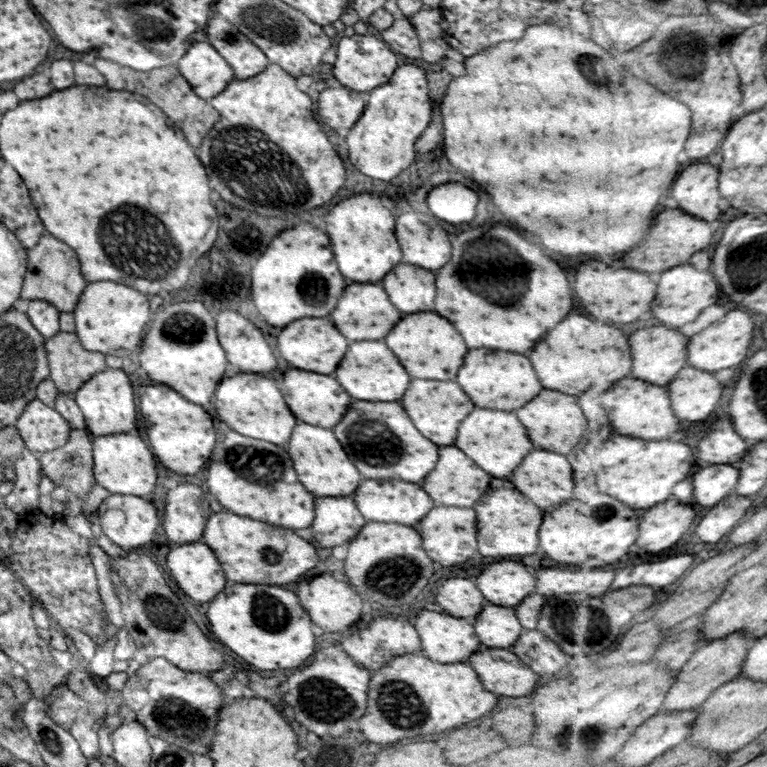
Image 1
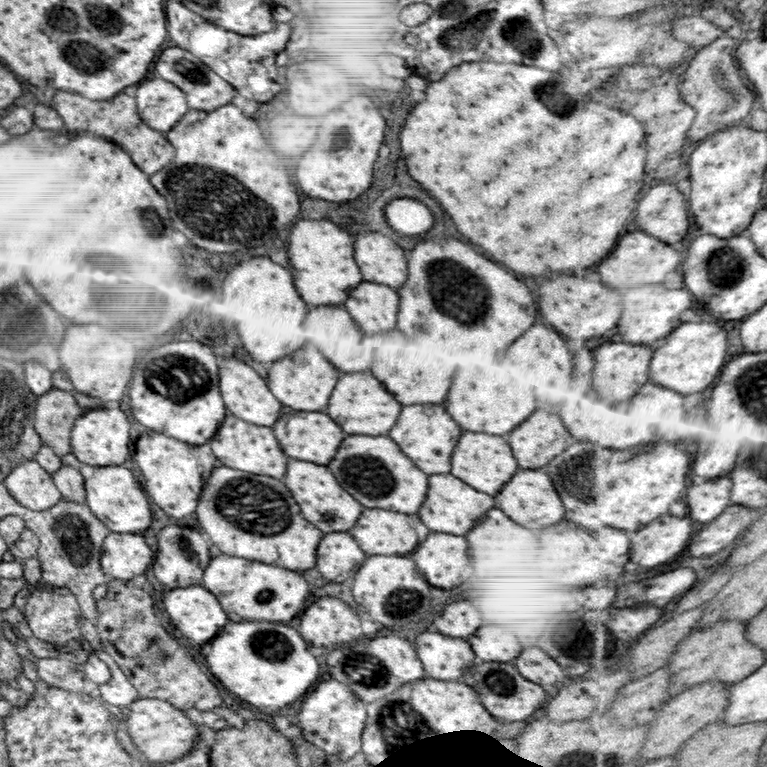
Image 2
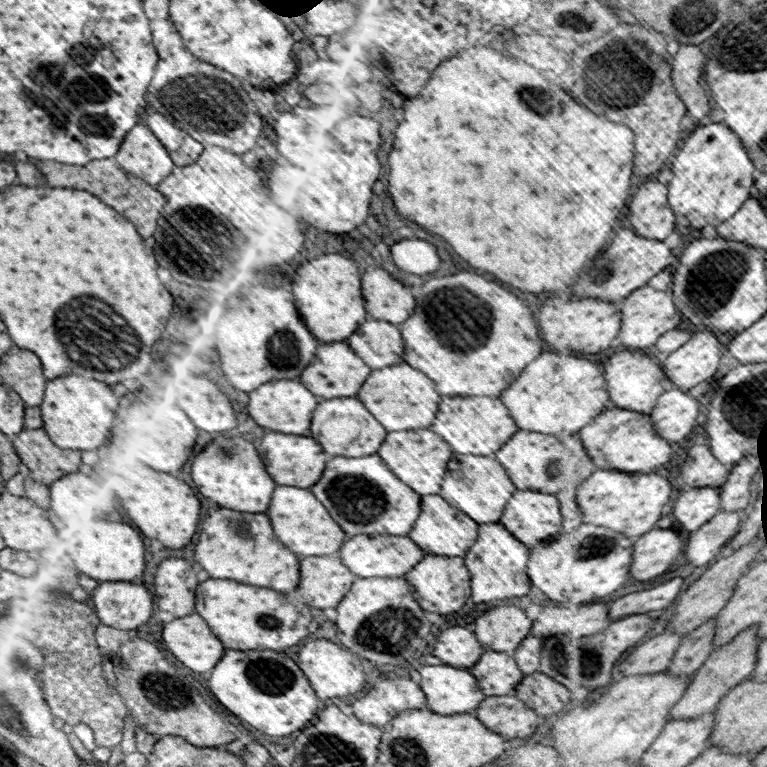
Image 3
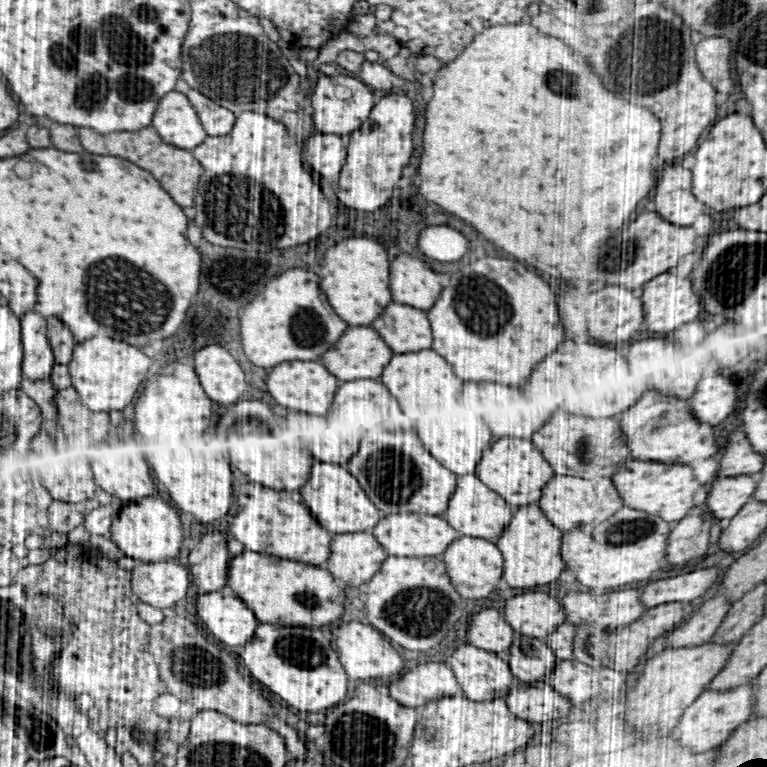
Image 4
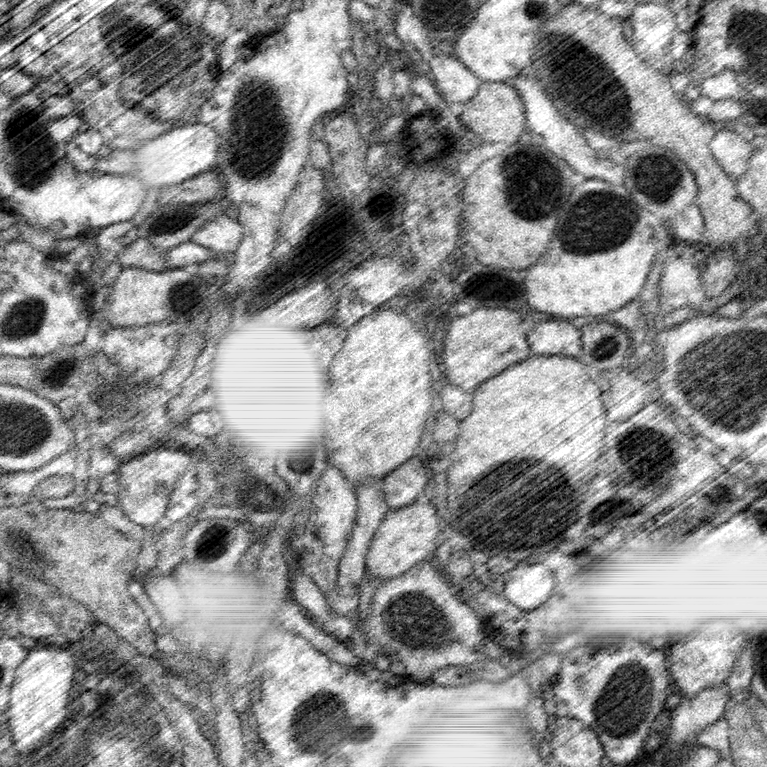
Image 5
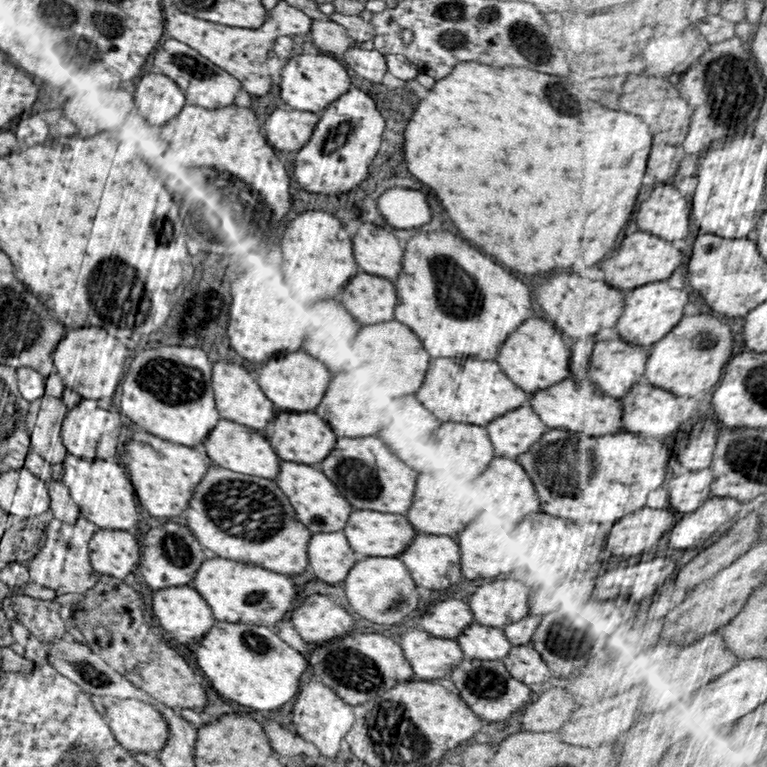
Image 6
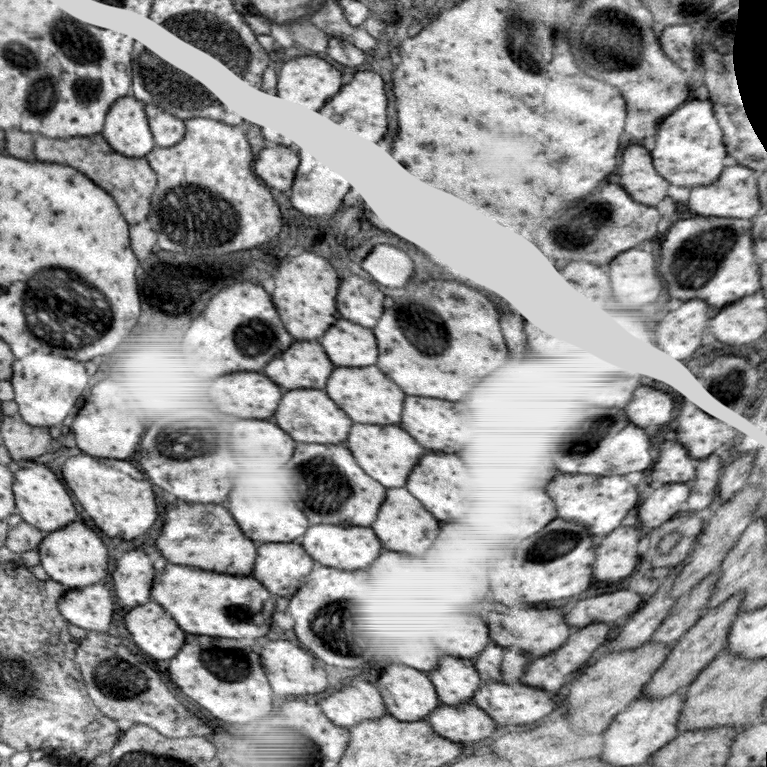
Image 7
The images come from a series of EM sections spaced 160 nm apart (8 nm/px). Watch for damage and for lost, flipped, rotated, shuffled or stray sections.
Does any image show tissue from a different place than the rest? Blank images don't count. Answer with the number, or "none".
5

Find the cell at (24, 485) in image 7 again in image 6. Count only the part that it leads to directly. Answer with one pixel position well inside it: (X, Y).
(90, 431)

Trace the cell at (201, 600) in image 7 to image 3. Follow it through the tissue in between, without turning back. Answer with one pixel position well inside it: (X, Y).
(245, 618)

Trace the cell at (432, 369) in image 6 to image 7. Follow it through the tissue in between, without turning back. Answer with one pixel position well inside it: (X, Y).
(441, 427)

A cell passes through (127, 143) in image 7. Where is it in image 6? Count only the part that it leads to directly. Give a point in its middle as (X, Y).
(158, 98)

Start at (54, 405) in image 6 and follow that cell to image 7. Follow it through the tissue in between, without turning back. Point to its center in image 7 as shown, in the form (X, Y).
(22, 441)

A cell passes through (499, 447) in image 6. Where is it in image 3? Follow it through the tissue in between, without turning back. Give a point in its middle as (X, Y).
(527, 457)

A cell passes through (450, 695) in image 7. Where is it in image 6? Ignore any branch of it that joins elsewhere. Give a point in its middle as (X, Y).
(477, 642)

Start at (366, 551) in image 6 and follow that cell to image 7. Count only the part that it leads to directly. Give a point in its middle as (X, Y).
(348, 547)

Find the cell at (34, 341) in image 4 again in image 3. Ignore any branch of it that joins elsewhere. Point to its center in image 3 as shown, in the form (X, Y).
(6, 411)

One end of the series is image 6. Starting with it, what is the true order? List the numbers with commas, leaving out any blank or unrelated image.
6, 2, 1, 3, 4, 7

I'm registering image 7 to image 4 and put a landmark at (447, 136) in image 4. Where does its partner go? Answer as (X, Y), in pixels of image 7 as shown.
(412, 110)

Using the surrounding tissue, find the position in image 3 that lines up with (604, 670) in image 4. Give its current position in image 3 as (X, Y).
(581, 686)

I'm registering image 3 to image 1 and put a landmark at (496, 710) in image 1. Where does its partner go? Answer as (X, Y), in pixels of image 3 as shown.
(496, 752)

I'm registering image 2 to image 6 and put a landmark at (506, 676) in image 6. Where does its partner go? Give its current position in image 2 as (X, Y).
(510, 674)

